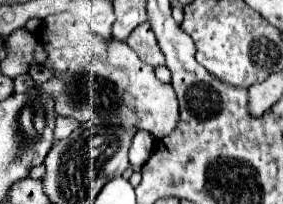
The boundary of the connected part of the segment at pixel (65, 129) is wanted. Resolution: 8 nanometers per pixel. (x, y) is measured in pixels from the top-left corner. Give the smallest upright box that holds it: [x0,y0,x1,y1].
[55,117,81,141]

